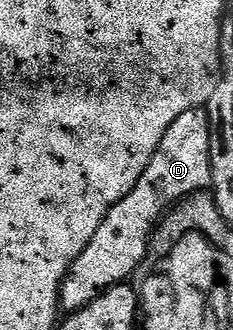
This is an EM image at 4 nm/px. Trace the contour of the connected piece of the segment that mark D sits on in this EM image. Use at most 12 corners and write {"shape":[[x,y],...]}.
{"shape":[[205,107],[163,133],[61,286],[60,310],[132,280],[158,223],[212,184]]}

